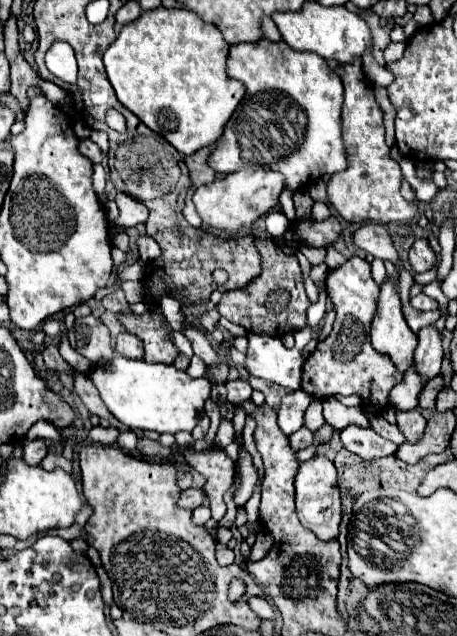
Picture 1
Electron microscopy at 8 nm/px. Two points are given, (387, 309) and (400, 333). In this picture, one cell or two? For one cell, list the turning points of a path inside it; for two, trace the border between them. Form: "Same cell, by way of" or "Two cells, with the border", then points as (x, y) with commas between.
Same cell, by way of (394, 322)

